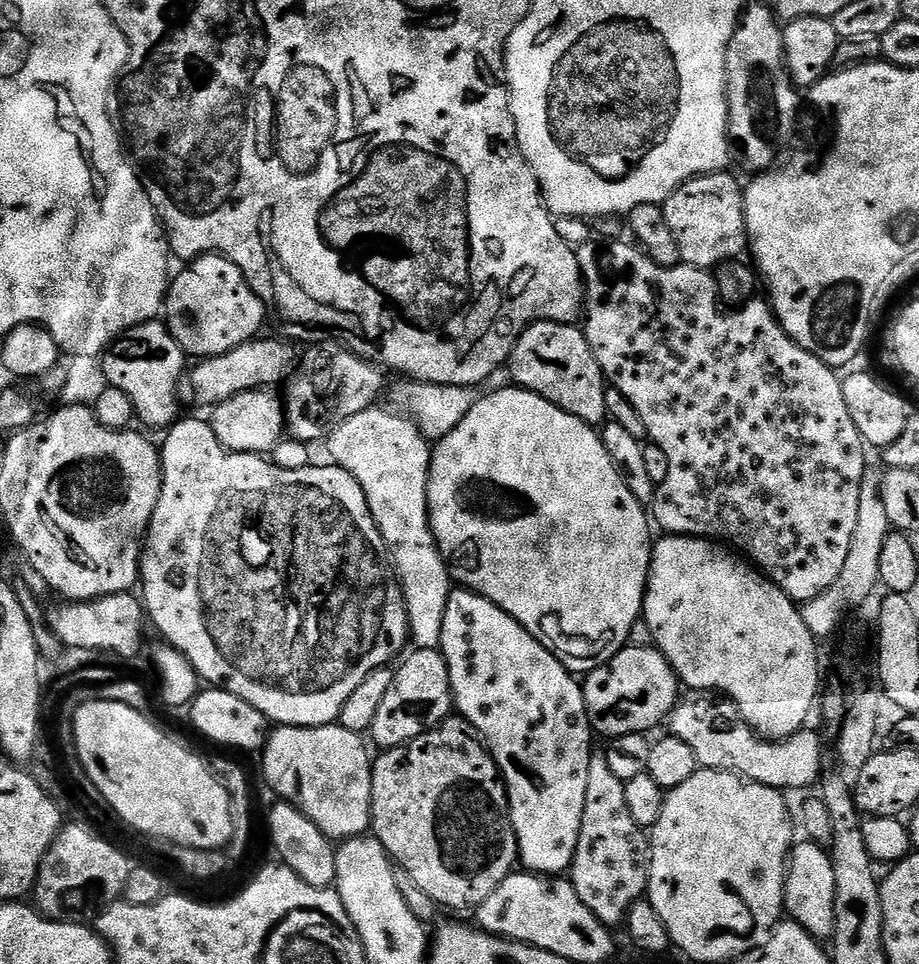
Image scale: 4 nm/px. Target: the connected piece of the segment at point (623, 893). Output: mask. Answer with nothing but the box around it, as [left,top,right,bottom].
[570,751,652,929]

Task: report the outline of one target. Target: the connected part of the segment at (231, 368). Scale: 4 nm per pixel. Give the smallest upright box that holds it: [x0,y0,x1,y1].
[186,340,298,406]

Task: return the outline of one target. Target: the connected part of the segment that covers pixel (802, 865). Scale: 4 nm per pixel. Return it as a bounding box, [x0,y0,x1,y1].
[784,842,835,941]

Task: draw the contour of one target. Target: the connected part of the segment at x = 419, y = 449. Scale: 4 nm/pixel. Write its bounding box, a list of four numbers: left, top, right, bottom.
[330,383,482,649]

